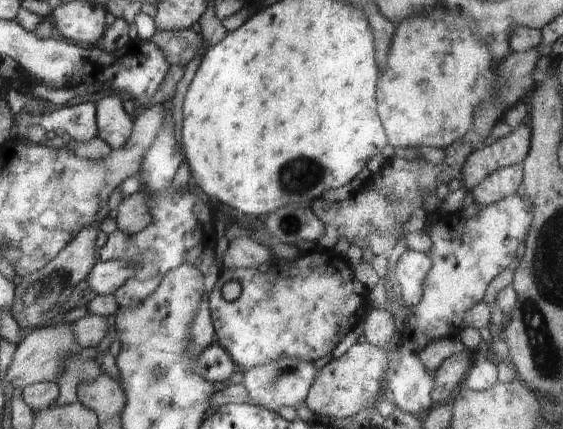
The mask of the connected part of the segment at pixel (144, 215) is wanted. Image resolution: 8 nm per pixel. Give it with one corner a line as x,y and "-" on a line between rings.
142,189
124,198
117,210
116,223
118,224
118,230
122,230
126,234
141,232
152,220
150,208
148,208
148,196

